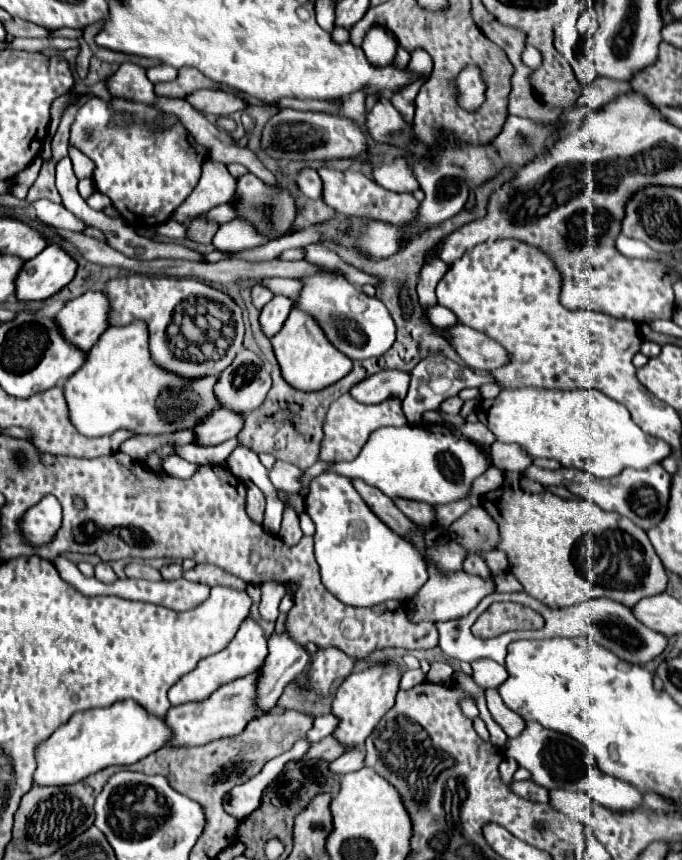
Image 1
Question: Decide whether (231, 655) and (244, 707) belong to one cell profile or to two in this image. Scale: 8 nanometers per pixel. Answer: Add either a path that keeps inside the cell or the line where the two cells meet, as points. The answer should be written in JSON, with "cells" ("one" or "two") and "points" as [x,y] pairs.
{"cells":"two","points":[[171,707],[207,700],[224,684],[229,684],[234,680],[244,679],[246,676],[258,673]]}

